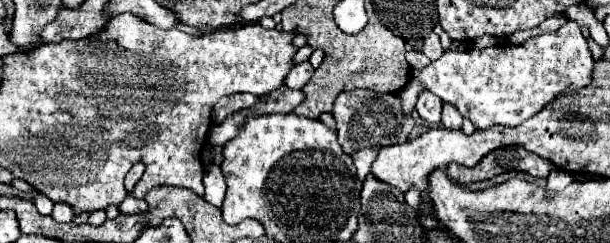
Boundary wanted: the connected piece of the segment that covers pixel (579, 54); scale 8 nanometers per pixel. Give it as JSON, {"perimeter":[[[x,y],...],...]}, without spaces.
{"perimeter":[[[568,20],[558,32],[530,38],[522,46],[504,44],[464,52],[448,50],[440,60],[420,70],[416,80],[442,102],[452,104],[476,130],[486,130],[492,126],[522,124],[556,98],[588,86],[592,82],[592,70],[594,60],[588,42],[578,34],[578,24]]]}

